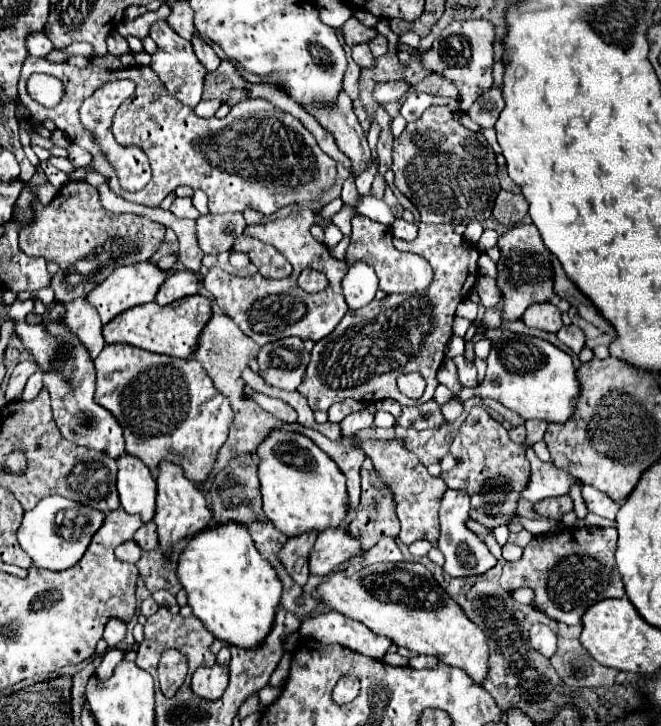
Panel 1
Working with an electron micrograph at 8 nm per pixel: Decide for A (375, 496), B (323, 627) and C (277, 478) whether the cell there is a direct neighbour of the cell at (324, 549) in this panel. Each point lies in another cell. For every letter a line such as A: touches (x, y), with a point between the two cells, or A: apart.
A: touches (354, 538)
B: apart
C: touches (330, 529)

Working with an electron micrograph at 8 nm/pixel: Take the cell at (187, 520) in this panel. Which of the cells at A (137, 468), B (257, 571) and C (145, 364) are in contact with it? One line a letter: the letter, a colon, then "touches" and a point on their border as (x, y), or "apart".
A: touches (155, 499)
B: touches (197, 533)
C: touches (181, 469)

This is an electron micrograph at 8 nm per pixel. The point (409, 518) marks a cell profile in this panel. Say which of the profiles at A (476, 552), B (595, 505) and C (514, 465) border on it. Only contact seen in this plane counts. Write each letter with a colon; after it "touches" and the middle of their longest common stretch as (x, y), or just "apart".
A: touches (438, 513)
B: apart
C: touches (443, 481)

